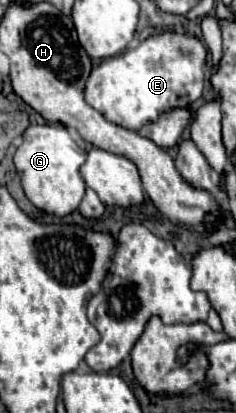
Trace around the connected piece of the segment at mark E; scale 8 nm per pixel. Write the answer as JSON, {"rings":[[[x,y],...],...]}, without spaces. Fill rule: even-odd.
{"rings":[[[180,32],[150,36],[136,48],[102,60],[102,64],[92,70],[84,90],[86,102],[108,122],[128,130],[140,130],[148,122],[158,120],[160,114],[174,108],[186,108],[202,96],[204,60],[206,48],[194,36]]]}

